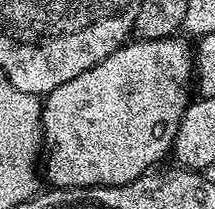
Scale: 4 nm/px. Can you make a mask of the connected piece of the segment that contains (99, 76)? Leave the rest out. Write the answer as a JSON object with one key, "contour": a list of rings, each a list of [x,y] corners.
{"contour":[[[179,37],[167,39],[145,39],[142,41],[131,41],[119,47],[113,54],[91,67],[85,73],[78,75],[73,81],[65,81],[65,85],[50,91],[41,103],[41,147],[47,151],[47,175],[53,181],[56,188],[80,188],[97,186],[121,186],[133,181],[135,178],[146,175],[163,158],[168,158],[169,152],[175,146],[175,134],[179,128],[179,122],[186,111],[189,102],[187,86],[193,83],[193,51],[179,40]]]}

